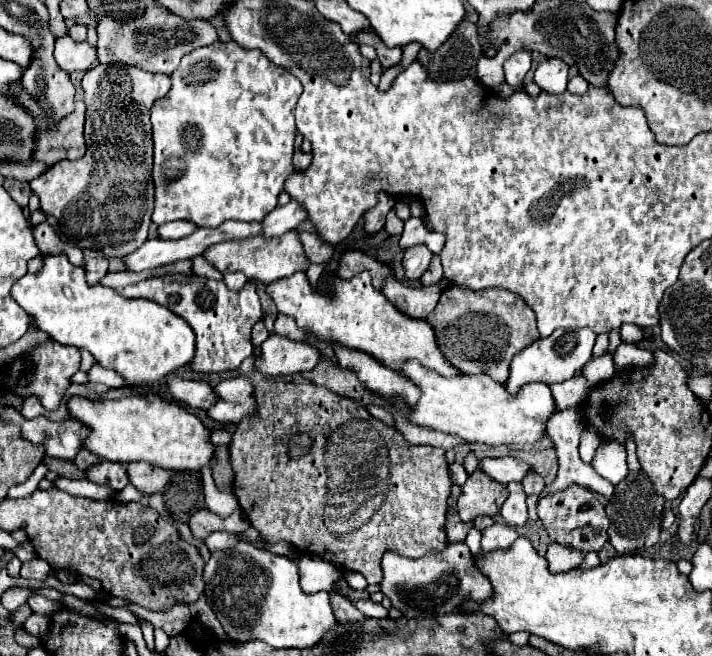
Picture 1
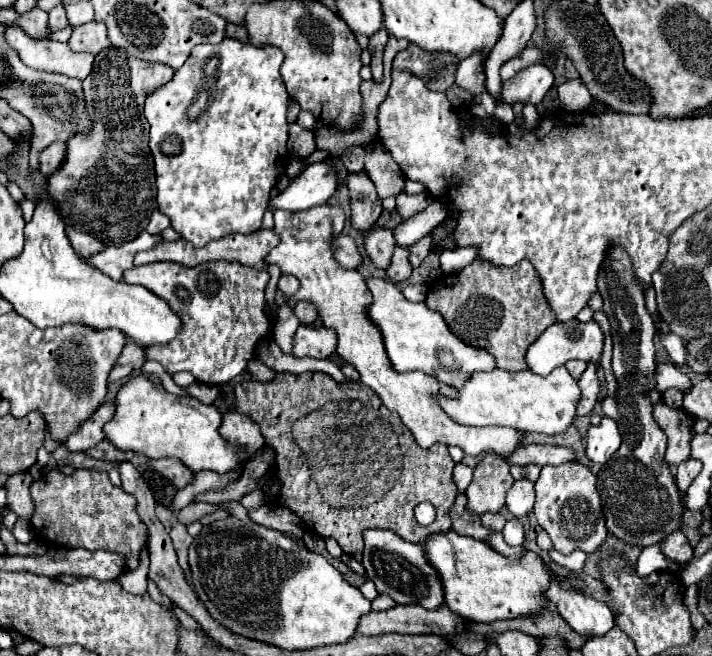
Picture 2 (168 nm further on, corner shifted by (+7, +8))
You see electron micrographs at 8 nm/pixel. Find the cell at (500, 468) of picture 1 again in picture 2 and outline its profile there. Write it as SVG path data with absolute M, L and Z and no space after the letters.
M525 446L519 448L519 452L513 452L507 458L509 464L537 464L537 466L559 466L559 464L567 464L567 462L577 462L577 454L571 448L563 448L563 446Z

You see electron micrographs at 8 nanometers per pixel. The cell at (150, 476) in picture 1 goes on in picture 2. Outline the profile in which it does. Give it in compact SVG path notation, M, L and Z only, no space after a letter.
M175 458L157 460L157 472L161 472L161 476L173 480L177 488L185 488L187 484L191 484L191 480L195 476L187 466L181 464L181 460L175 460Z

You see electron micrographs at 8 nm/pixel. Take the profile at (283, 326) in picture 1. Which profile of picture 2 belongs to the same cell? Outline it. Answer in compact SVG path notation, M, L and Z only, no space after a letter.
M299 302L295 308L295 316L301 324L313 324L319 318L319 312L315 312L315 304L311 302Z

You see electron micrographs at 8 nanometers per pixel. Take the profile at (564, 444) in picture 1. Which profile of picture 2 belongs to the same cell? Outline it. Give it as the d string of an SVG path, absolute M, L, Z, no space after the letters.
M589 362L587 370L581 374L581 402L579 402L579 416L585 416L587 412L593 410L593 406L599 400L599 392L601 392L601 378L599 378L599 368Z

